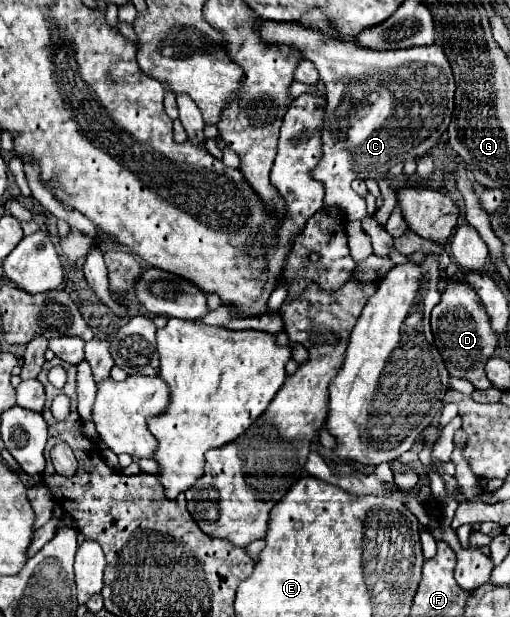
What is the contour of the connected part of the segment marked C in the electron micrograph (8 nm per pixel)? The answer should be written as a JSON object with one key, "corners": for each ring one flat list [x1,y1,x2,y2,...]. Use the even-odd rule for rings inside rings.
{"corners":[[255,19,255,29,263,39,267,39,267,43,287,43,287,47,295,47,295,51,315,63,327,89,327,111,323,123,323,157,311,175,325,185,325,205,337,205,347,221,363,221,363,229,373,241,373,253,387,257,393,251,393,237,377,225,375,219,367,219,366,201,353,192,351,181,359,175,385,175,389,167,415,159,441,141,455,107,455,77,443,47,427,45,399,51,371,51,357,47,353,41,331,39,327,35,319,35,319,31,311,31,311,27,299,27,297,21],[401,67,407,67,407,79,397,79,397,85,385,79,375,79,377,73,395,75]]}

